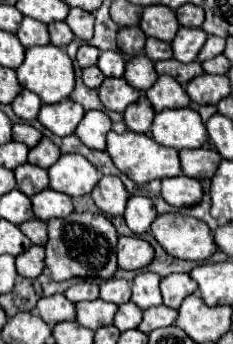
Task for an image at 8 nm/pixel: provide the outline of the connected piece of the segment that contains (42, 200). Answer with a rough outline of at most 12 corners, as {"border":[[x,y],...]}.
{"border":[[52,188],[32,196],[34,216],[48,222],[74,212],[72,198]]}

